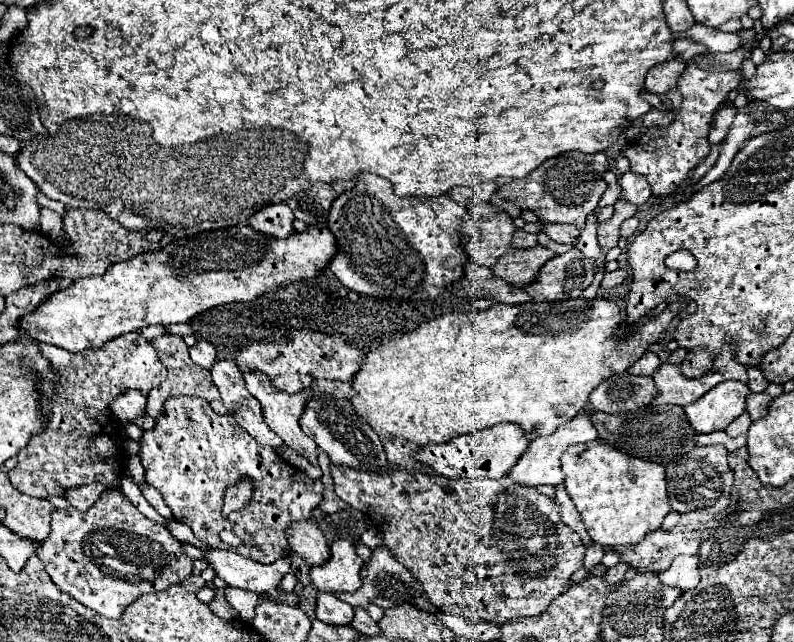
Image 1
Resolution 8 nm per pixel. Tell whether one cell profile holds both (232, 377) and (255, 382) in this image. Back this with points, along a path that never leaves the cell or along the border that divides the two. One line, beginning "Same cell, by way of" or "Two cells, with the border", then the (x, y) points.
Two cells, with the border (244, 372), (247, 391), (261, 404), (265, 423), (281, 437), (284, 441), (284, 447)

